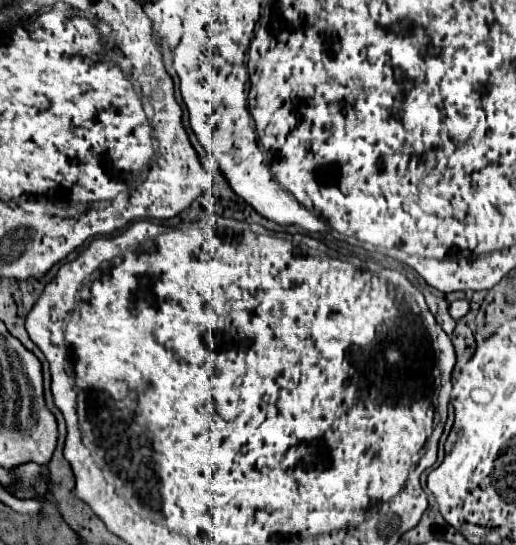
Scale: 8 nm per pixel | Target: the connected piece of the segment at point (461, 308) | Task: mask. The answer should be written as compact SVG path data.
M457 299L457 301L451 301L449 303L449 315L453 319L463 317L467 313L467 309L469 309L469 301L465 301L465 299Z

